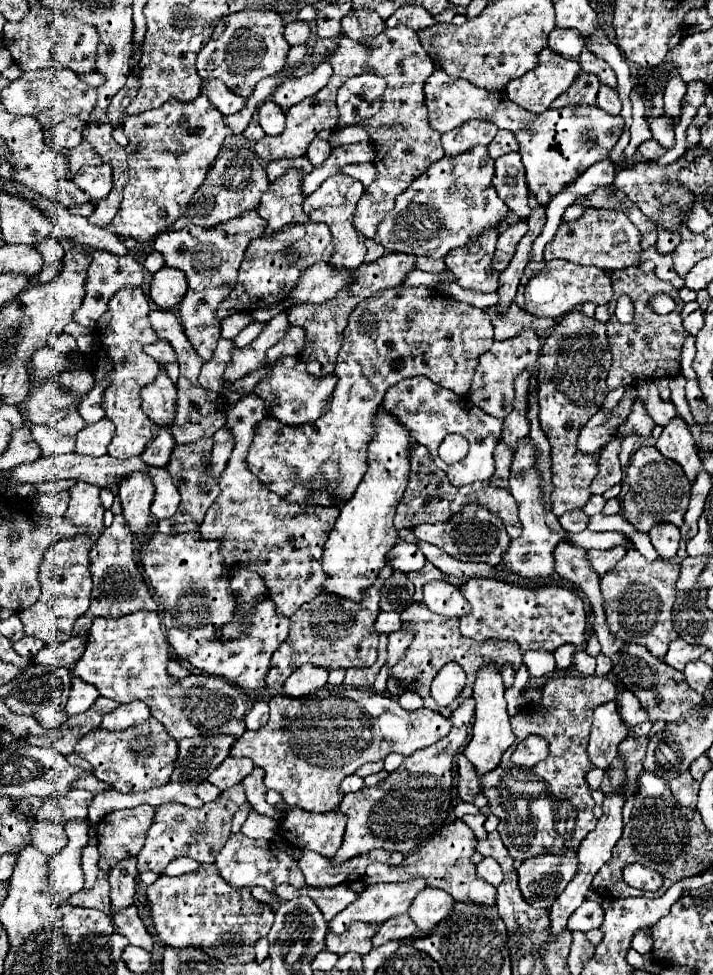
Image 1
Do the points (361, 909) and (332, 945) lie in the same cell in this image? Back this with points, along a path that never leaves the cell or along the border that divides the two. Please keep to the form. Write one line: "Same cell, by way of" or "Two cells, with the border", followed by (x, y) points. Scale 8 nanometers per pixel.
Two cells, with the border (328, 932), (334, 933), (335, 935), (341, 935), (341, 933), (344, 933), (352, 924), (355, 924), (356, 922), (368, 923), (377, 927)

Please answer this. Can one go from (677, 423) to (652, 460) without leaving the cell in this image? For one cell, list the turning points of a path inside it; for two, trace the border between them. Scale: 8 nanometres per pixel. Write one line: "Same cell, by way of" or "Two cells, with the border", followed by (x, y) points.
Two cells, with the border (655, 447), (665, 457), (679, 463), (687, 479), (692, 482)

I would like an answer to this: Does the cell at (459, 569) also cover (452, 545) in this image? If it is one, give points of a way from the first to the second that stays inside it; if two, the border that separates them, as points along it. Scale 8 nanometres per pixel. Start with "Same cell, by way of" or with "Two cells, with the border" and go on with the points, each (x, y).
Two cells, with the border (418, 540), (438, 547), (441, 551), (455, 559), (464, 562), (488, 563), (496, 567)

